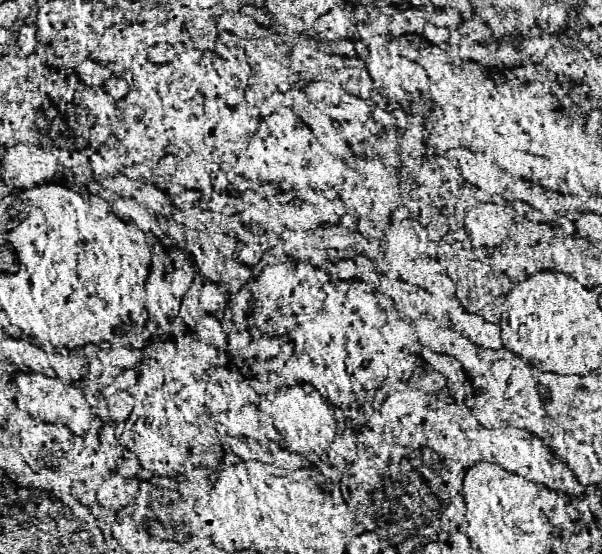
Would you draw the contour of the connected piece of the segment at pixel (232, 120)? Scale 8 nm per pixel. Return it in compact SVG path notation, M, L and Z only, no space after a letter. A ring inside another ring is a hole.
M138 22L126 28L110 28L100 38L100 46L94 50L92 58L108 66L114 76L126 78L130 82L130 92L118 100L118 116L116 124L112 126L112 134L118 138L116 154L120 160L118 172L122 176L128 176L132 180L148 180L158 170L158 162L164 154L176 154L180 158L194 158L204 164L218 164L220 160L226 160L228 164L234 164L238 154L244 150L246 140L256 130L260 122L260 112L256 106L250 106L244 100L244 88L248 84L250 68L242 62L228 62L218 58L214 52L202 52L196 48L186 48L176 40L176 36L170 34L170 30L162 22ZM156 42L168 42L174 46L176 56L170 62L164 64L152 64L146 58L146 50ZM130 104L142 104L146 108L144 118L138 120L132 126L126 126L124 122L124 110Z

